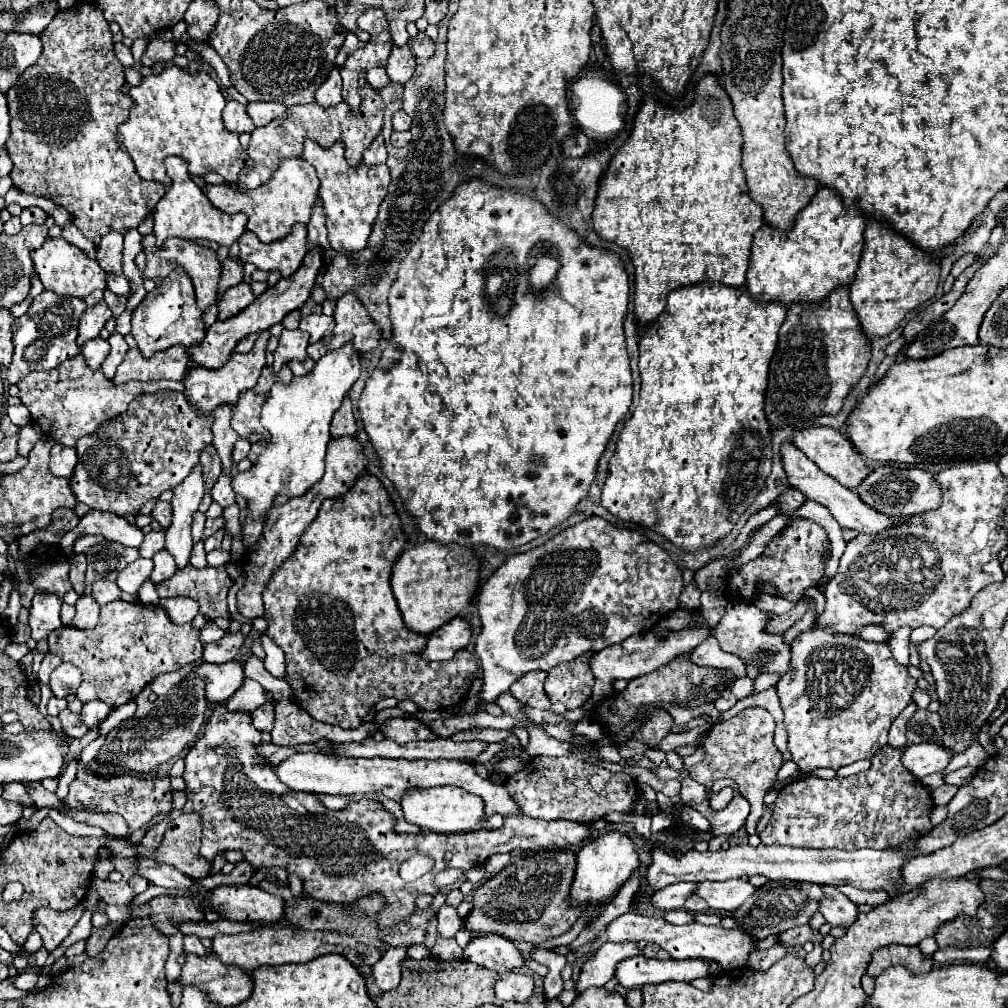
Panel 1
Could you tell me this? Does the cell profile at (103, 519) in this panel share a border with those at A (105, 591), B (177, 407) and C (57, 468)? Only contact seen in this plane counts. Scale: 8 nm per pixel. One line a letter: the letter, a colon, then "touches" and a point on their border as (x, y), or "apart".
A: apart
B: touches (114, 513)
C: apart

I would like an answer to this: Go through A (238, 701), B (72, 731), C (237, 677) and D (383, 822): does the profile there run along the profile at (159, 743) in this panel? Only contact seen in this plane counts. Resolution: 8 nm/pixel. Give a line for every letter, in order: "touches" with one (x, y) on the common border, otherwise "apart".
A: apart
B: apart
C: touches (205, 686)
D: touches (200, 732)

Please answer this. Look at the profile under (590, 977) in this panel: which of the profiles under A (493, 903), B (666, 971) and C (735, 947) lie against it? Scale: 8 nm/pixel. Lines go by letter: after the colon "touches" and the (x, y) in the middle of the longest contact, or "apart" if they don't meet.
A: apart
B: touches (624, 959)
C: touches (621, 941)

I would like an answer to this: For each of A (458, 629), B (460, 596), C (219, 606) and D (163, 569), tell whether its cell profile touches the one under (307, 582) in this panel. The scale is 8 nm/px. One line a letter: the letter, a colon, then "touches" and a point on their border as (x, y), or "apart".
A: touches (439, 660)
B: touches (396, 600)
C: apart
D: apart

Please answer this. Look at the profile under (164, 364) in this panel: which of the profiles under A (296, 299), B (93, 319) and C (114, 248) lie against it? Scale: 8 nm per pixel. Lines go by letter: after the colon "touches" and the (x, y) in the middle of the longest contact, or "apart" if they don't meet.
A: touches (188, 356)
B: apart
C: apart

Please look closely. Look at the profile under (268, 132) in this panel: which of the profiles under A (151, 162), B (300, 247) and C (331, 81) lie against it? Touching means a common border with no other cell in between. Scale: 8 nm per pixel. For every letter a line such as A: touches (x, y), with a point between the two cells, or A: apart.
A: touches (246, 166)
B: apart
C: touches (327, 106)

